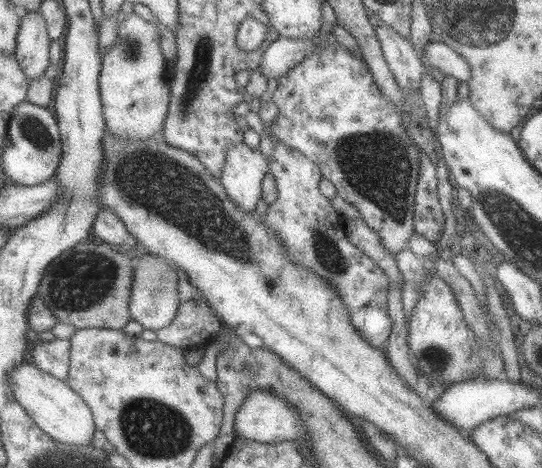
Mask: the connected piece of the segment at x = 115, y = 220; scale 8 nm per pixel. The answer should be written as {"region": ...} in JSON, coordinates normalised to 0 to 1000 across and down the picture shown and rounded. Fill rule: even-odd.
{"region":[[[188,447],[172,479],[172,496],[177,509],[207,517],[212,530],[234,526],[240,543],[245,526],[255,526],[256,513],[240,496],[231,470],[221,466],[207,447]]]}

